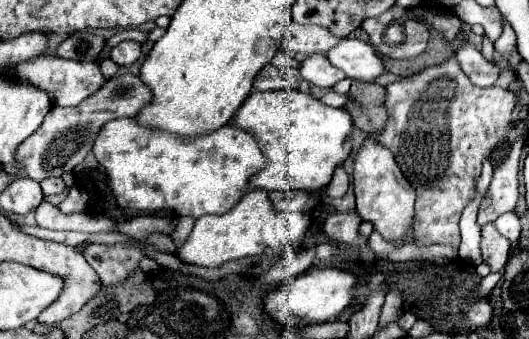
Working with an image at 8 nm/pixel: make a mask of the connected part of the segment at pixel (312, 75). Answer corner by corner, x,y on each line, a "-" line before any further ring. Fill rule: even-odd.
324,54
308,56
300,64
300,76
314,86
328,86
328,88
332,88
336,82
346,78
346,74
340,72
340,68
332,66

